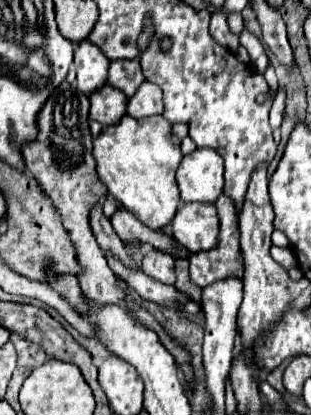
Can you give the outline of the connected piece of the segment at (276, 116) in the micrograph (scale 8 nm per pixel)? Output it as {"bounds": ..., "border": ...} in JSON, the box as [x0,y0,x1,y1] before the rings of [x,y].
{"bounds":[270,89,286,129],"border":[[[278,89],[276,101],[274,101],[274,105],[272,105],[272,111],[270,111],[270,127],[272,127],[272,129],[278,129],[278,127],[280,127],[280,123],[282,123],[284,99],[286,99],[286,93],[284,93],[284,89]]]}

